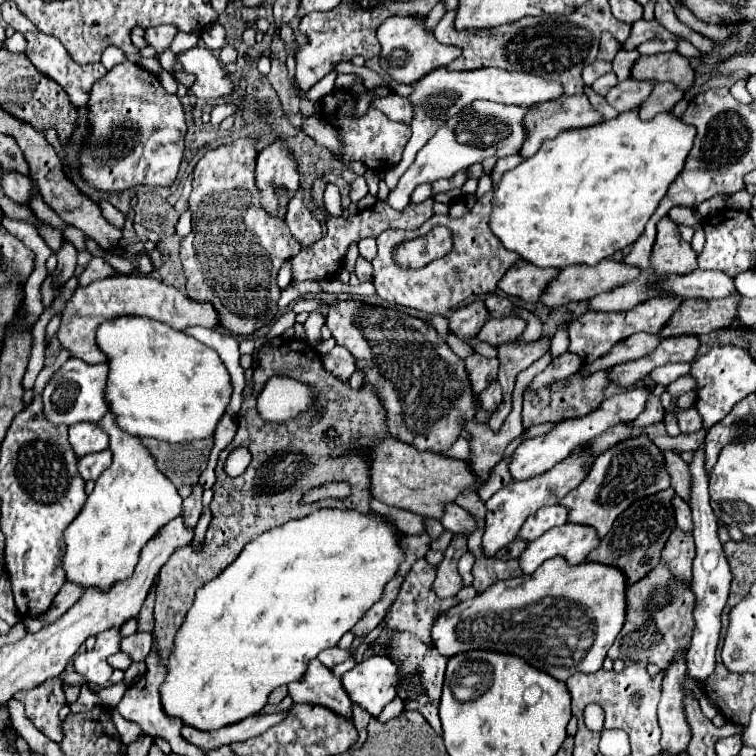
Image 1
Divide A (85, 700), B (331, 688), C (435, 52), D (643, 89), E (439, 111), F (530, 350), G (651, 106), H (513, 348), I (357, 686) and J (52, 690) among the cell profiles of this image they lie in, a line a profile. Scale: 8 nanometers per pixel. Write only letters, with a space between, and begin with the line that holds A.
A
B
C
D
E
F H
G
I
J

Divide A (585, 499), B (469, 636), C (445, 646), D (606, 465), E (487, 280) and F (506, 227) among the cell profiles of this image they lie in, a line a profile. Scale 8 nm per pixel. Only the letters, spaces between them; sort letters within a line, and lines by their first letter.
A D
B C
E
F

